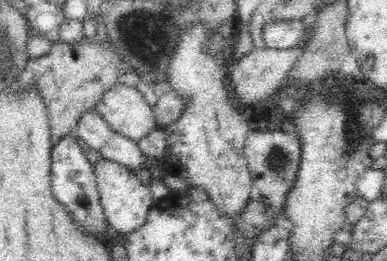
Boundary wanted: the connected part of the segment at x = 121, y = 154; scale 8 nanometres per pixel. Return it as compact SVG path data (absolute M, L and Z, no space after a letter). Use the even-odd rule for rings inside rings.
M95 109L81 115L73 131L91 149L98 151L101 158L117 162L132 171L145 169L147 165L148 155L141 152L138 142L115 133Z

